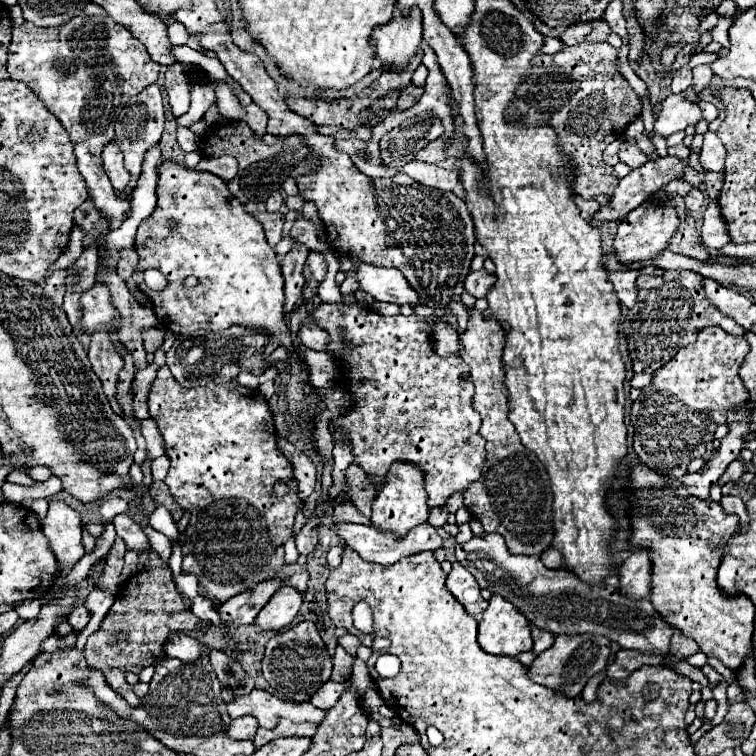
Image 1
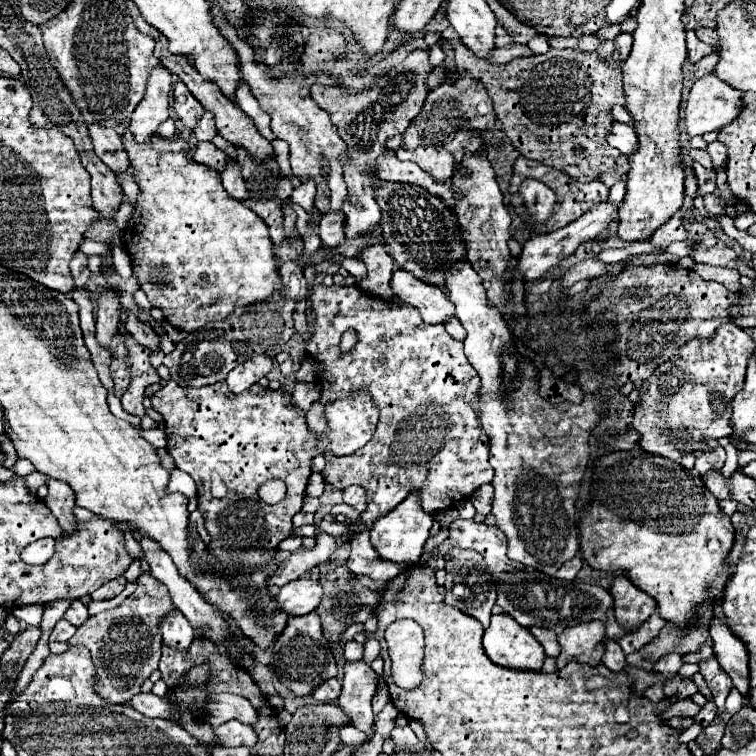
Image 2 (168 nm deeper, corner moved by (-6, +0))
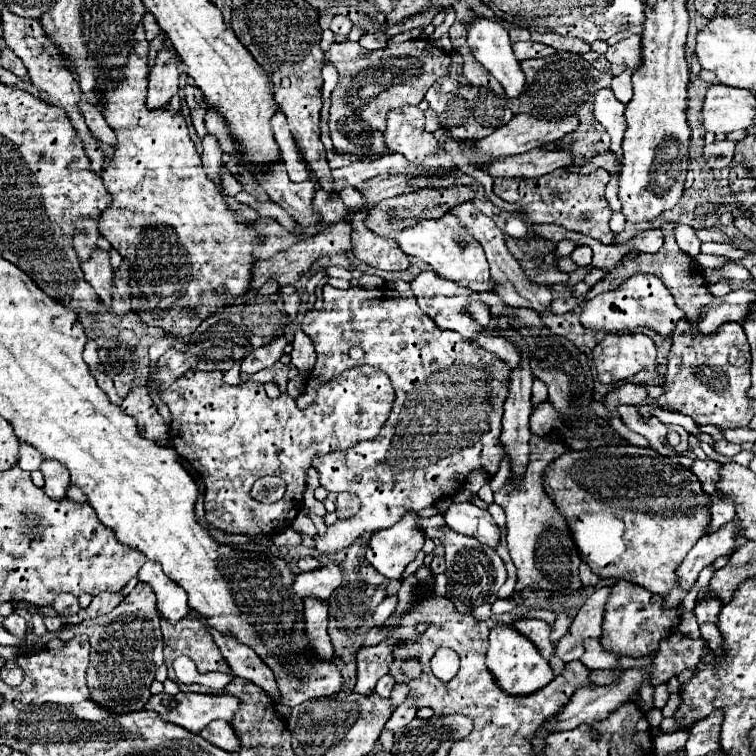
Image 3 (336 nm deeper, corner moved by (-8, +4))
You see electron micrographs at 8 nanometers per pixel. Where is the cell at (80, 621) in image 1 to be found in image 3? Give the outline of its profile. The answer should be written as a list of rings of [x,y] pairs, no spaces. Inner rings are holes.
[[[63,593],[61,597],[55,597],[51,607],[55,609],[57,615],[73,615],[73,613],[77,613],[81,609],[79,603],[77,603],[77,597],[71,595],[71,593]]]

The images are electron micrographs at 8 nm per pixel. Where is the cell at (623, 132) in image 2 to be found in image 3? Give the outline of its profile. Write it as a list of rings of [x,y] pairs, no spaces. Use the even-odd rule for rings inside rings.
[[[601,89],[601,93],[595,95],[595,119],[607,129],[611,135],[611,151],[621,159],[621,141],[625,133],[625,117],[623,117],[625,105],[619,103],[611,89]]]

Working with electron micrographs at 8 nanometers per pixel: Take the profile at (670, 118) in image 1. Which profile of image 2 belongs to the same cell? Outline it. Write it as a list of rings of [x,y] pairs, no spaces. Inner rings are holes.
[[[713,71],[701,79],[697,79],[691,87],[687,105],[685,105],[685,133],[693,135],[703,135],[707,131],[719,131],[727,123],[735,121],[739,115],[739,101],[743,93],[735,91],[731,85],[725,85]]]

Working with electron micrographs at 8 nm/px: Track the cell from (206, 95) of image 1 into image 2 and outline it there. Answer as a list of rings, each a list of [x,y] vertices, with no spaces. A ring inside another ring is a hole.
[[[203,113],[203,119],[197,123],[197,127],[193,129],[193,135],[199,139],[199,141],[211,141],[217,131],[215,131],[215,125],[213,125],[213,117],[209,117],[209,113]]]

